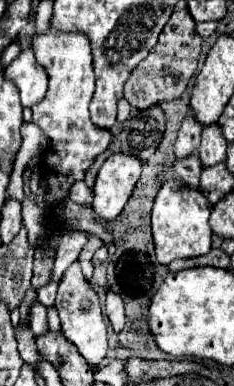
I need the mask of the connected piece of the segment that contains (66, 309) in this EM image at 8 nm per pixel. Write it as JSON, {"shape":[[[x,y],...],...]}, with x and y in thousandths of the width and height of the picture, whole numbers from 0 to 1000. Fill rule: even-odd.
{"shape":[[[308,684],[248,741],[248,767],[239,767],[239,803],[256,813],[265,829],[265,860],[282,870],[291,886],[308,886],[333,912],[359,922],[368,943],[402,959],[419,953],[419,943],[453,927],[462,912],[462,855],[453,855],[453,834],[419,788],[419,767],[402,756],[402,746],[368,731],[359,710],[338,684]]]}

